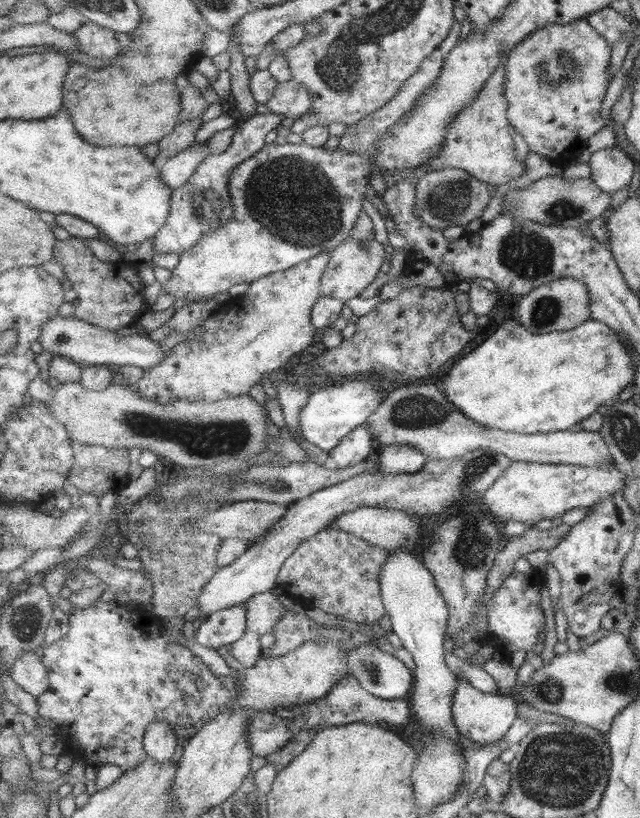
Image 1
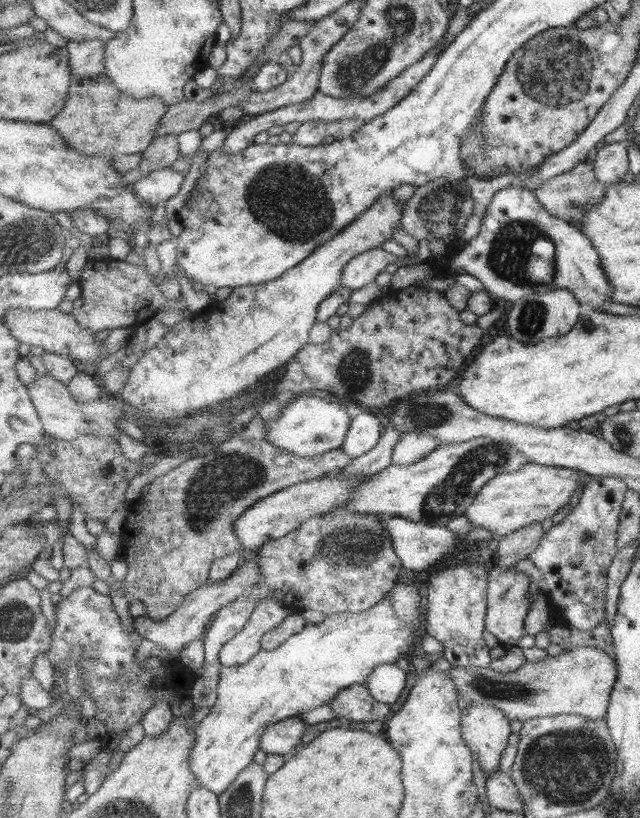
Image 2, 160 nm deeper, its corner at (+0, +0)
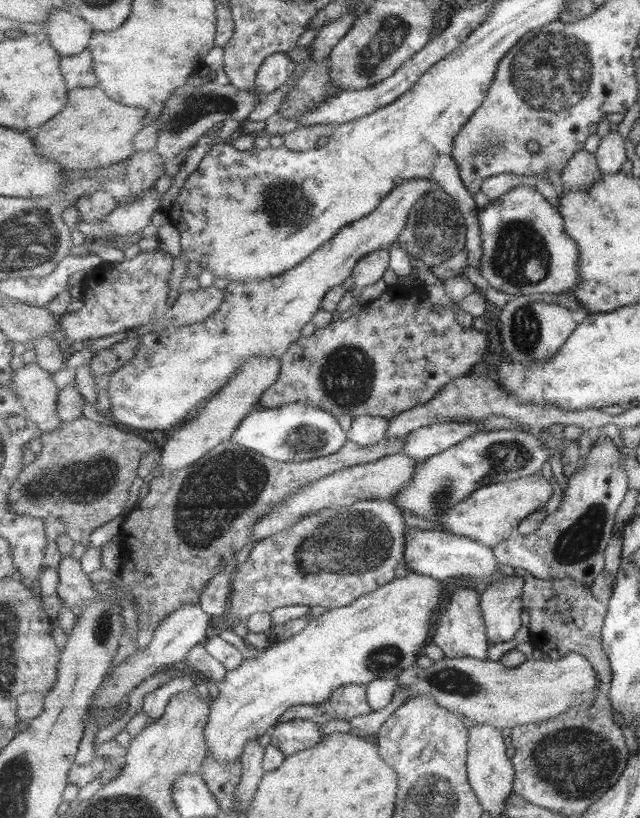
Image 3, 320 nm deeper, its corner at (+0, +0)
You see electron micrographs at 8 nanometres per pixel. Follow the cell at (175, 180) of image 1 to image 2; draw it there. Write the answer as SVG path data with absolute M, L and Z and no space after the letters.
M167 167L150 172L144 179L137 181L133 189L140 195L140 200L150 206L179 194L183 182L185 175L182 172Z

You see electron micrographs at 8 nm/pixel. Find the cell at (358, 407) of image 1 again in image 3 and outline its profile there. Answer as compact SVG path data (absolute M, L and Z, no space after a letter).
M290 403L277 409L253 410L244 418L230 440L236 446L260 452L266 458L281 462L303 462L339 452L350 438L348 431L343 430L337 422L337 416L329 414L329 411L307 403Z

